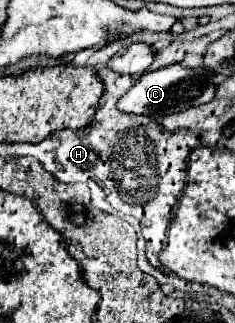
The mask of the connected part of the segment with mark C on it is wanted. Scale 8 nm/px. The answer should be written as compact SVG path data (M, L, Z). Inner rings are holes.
M175 63L153 73L143 73L139 81L117 101L117 109L143 117L163 117L185 111L195 105L209 103L213 97L215 97L215 83L207 79L207 71L195 73L193 69L185 69Z

